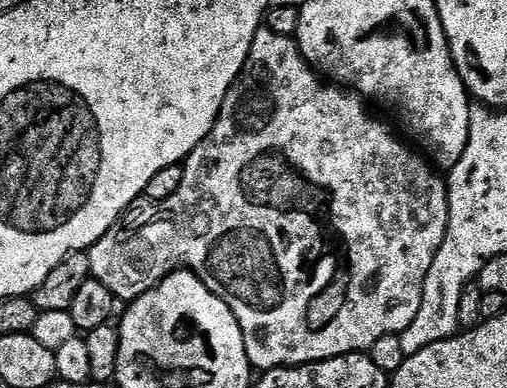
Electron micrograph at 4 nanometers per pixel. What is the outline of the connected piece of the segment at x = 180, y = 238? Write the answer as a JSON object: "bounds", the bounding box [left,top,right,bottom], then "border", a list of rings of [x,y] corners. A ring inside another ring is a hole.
{"bounds":[87,27,449,371],"border":[[[266,27],[258,29],[241,74],[223,99],[217,122],[183,162],[183,183],[179,183],[179,191],[162,201],[145,199],[130,205],[109,228],[107,235],[100,237],[87,250],[91,276],[103,283],[103,287],[107,287],[107,291],[111,291],[118,302],[128,303],[154,289],[167,275],[179,269],[189,270],[200,277],[216,297],[223,299],[227,307],[231,307],[243,331],[249,364],[257,371],[306,365],[308,361],[368,351],[375,339],[383,339],[383,335],[392,333],[401,334],[404,329],[411,327],[411,319],[419,315],[427,271],[431,271],[431,263],[435,263],[435,255],[439,247],[443,247],[443,239],[447,235],[449,187],[446,178],[420,152],[412,153],[383,122],[376,121],[365,110],[364,104],[366,102],[348,88],[322,80],[306,63],[292,36],[277,35]],[[249,229],[253,233],[262,233],[273,253],[269,253],[265,245],[252,245],[249,242]]]}

